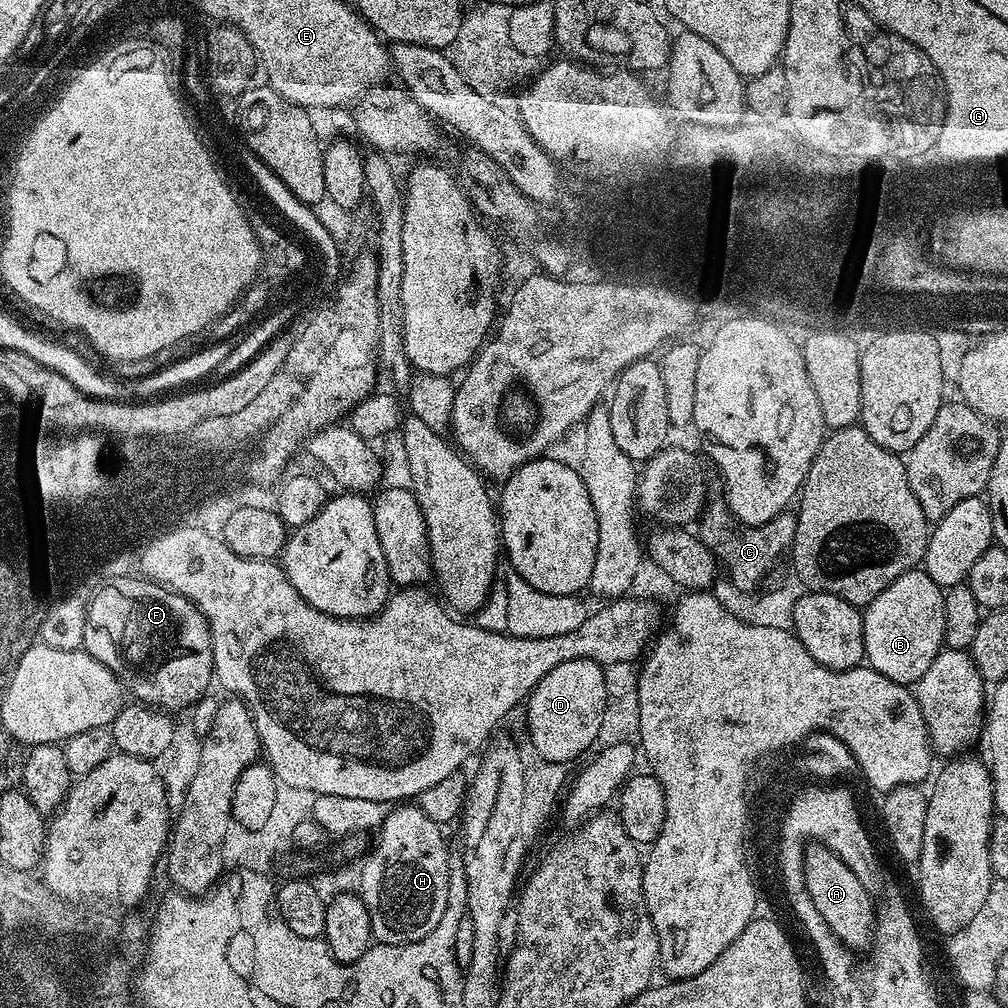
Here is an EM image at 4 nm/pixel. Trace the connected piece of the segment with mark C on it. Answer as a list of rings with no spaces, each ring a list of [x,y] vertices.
[[[709,499],[704,505],[703,512],[698,517],[698,535],[700,540],[709,548],[716,556],[717,561],[728,571],[728,576],[732,579],[732,584],[736,588],[741,588],[744,592],[752,592],[759,586],[760,580],[764,580],[768,576],[768,571],[779,562],[785,559],[786,553],[791,549],[794,542],[794,534],[796,533],[796,514],[795,511],[785,510],[780,512],[770,522],[765,524],[753,524],[745,526],[732,515],[732,511],[728,509],[727,503],[723,499]]]

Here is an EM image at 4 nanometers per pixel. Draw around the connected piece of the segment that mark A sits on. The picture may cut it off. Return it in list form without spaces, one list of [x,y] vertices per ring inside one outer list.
[[[812,842],[804,850],[805,888],[830,930],[853,950],[867,949],[873,943],[877,909],[868,893],[869,885],[859,880],[854,871],[824,844]]]

